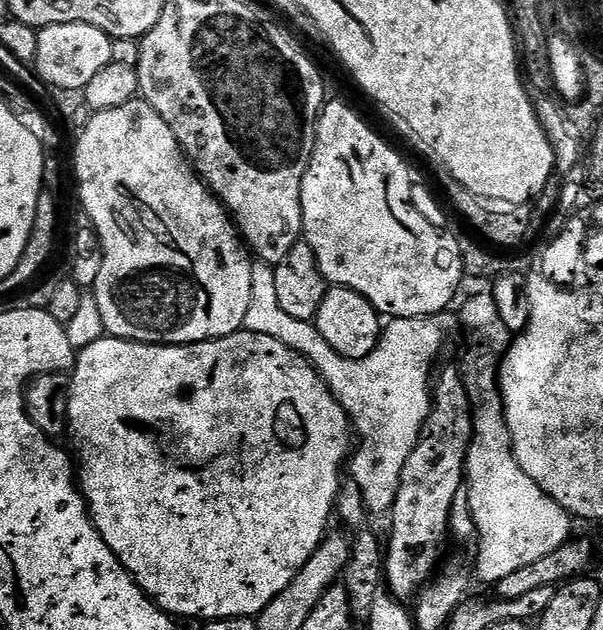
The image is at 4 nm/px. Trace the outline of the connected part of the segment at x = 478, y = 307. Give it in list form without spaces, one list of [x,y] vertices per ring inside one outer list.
[[[491,293],[472,294],[464,306],[460,318],[464,326],[472,330],[476,343],[464,354],[464,363],[458,369],[464,377],[464,387],[472,401],[472,442],[468,446],[468,458],[464,461],[464,476],[469,488],[470,512],[476,525],[475,577],[488,584],[510,576],[542,556],[550,556],[564,542],[573,537],[574,519],[558,503],[534,484],[518,464],[512,451],[512,437],[504,419],[504,401],[498,385],[498,367],[501,355],[492,346],[480,342],[500,342],[506,338],[498,308],[494,308]]]

